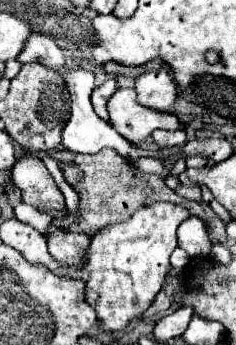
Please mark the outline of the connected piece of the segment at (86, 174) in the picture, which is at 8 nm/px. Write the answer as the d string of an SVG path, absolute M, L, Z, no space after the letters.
M105 148L91 156L79 156L79 158L73 158L71 164L75 164L83 172L81 180L73 184L73 190L79 194L79 212L75 215L69 214L65 218L54 218L44 234L46 237L53 228L58 227L81 230L87 236L93 236L97 230L101 230L107 224L127 220L127 216L131 216L137 208L145 204L149 196L155 194L155 190L143 178L133 174L135 166L115 150Z

